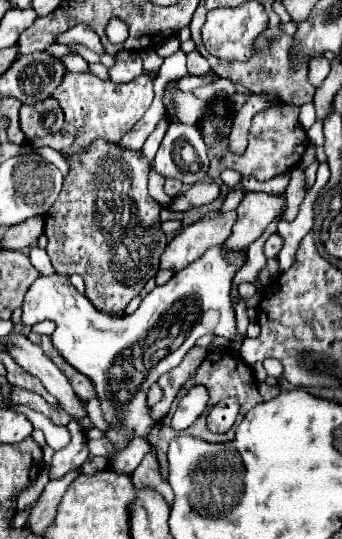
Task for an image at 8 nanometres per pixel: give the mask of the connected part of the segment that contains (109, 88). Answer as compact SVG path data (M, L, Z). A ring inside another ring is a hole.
M68 72L62 84L56 88L54 98L66 114L62 134L34 140L34 146L50 146L62 154L74 154L84 150L94 138L102 136L110 142L120 142L120 138L132 130L132 126L144 116L154 100L152 84L146 80L134 80L130 84L102 82L94 74L72 74Z

